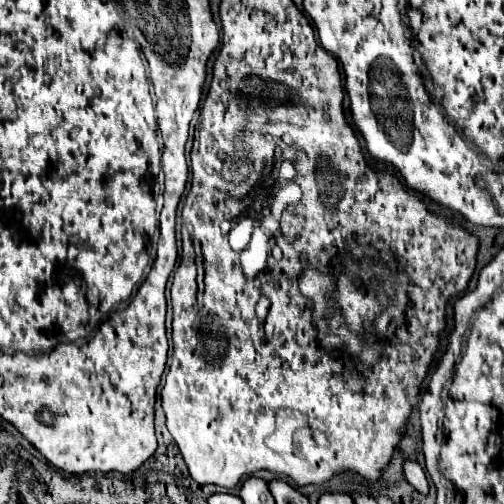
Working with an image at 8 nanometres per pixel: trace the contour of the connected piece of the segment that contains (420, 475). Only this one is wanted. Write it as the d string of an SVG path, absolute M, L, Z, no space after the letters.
M406 459L402 469L404 469L406 481L408 481L416 491L420 491L422 495L426 495L426 493L428 493L428 479L426 479L424 469L422 469L416 461L412 461L412 459Z

